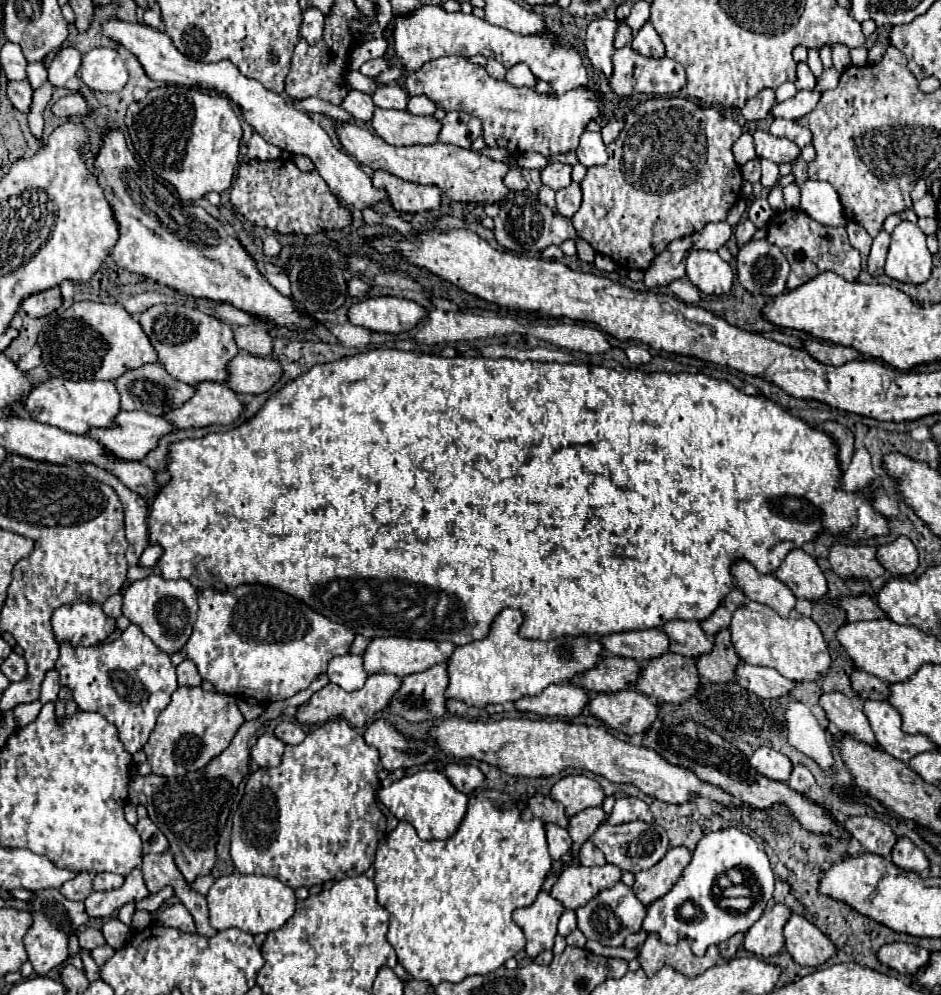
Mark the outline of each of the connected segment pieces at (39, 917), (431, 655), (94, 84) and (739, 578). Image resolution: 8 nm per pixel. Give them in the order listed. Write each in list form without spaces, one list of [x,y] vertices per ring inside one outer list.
[[[40,890],[40,892],[34,892],[34,896],[36,898],[30,902],[34,924],[32,924],[32,930],[28,930],[24,936],[24,948],[28,952],[28,960],[34,966],[34,972],[44,976],[52,968],[68,960],[68,938],[70,938],[68,934],[70,930],[78,930],[80,926],[84,926],[88,922],[88,914],[82,902],[68,900],[58,890]]]
[[[372,638],[362,654],[366,674],[394,674],[394,676],[408,676],[422,670],[428,670],[434,664],[446,662],[454,652],[452,642],[436,642],[436,640],[410,640],[410,638]]]
[[[94,48],[82,58],[82,82],[96,92],[120,92],[128,82],[128,70],[112,48]]]
[[[740,558],[732,564],[730,574],[734,576],[738,588],[746,594],[748,600],[770,606],[782,618],[786,618],[790,614],[790,610],[794,608],[794,604],[796,604],[796,596],[792,594],[792,590],[786,584],[782,584],[772,574],[760,574],[744,558]]]

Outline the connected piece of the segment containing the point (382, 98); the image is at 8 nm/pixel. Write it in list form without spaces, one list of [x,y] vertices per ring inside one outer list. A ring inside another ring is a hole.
[[[380,84],[374,94],[372,100],[378,108],[394,108],[394,110],[406,110],[408,104],[408,94],[404,88],[400,88],[398,84],[390,86],[390,84]]]

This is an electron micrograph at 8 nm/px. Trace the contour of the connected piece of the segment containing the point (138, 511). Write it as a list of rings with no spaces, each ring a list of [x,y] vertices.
[[[82,464],[82,468],[96,478],[102,484],[108,484],[116,490],[122,506],[124,506],[124,520],[126,520],[126,538],[128,538],[128,550],[126,550],[126,560],[130,566],[138,564],[138,558],[142,550],[148,544],[148,526],[146,526],[146,516],[148,516],[148,500],[130,488],[124,488],[124,484],[108,470],[96,466],[96,464]]]

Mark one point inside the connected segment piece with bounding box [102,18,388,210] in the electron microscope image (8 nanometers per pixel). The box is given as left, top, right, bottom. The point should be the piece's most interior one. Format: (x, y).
(282, 125)

